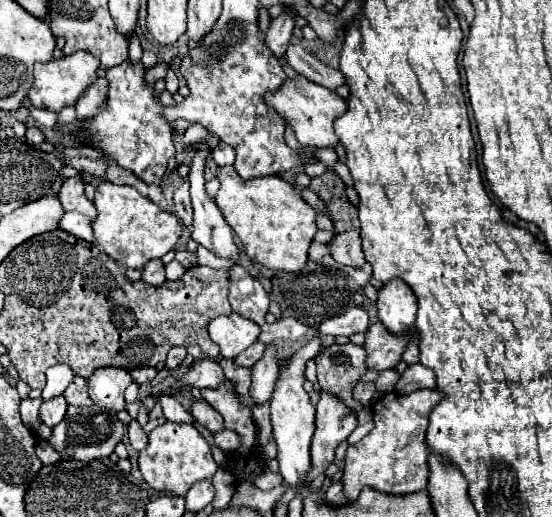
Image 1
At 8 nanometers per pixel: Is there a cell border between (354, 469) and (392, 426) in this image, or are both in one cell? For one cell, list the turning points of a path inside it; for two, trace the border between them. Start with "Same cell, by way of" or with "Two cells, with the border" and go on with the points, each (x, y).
Same cell, by way of (382, 455), (388, 435)

